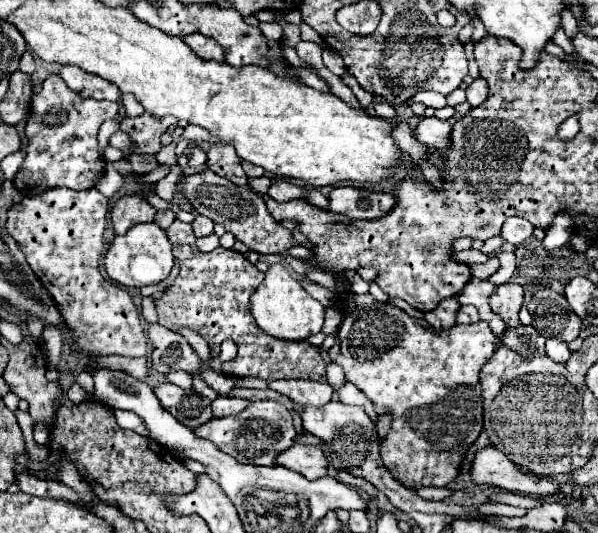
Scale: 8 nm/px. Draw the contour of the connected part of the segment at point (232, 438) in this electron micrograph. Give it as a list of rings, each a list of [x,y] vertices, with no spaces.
[[[276,401],[250,403],[240,415],[234,417],[212,417],[208,423],[196,427],[196,435],[210,439],[220,451],[232,455],[240,463],[248,465],[276,465],[276,455],[296,443],[296,431],[292,425],[290,411]]]

